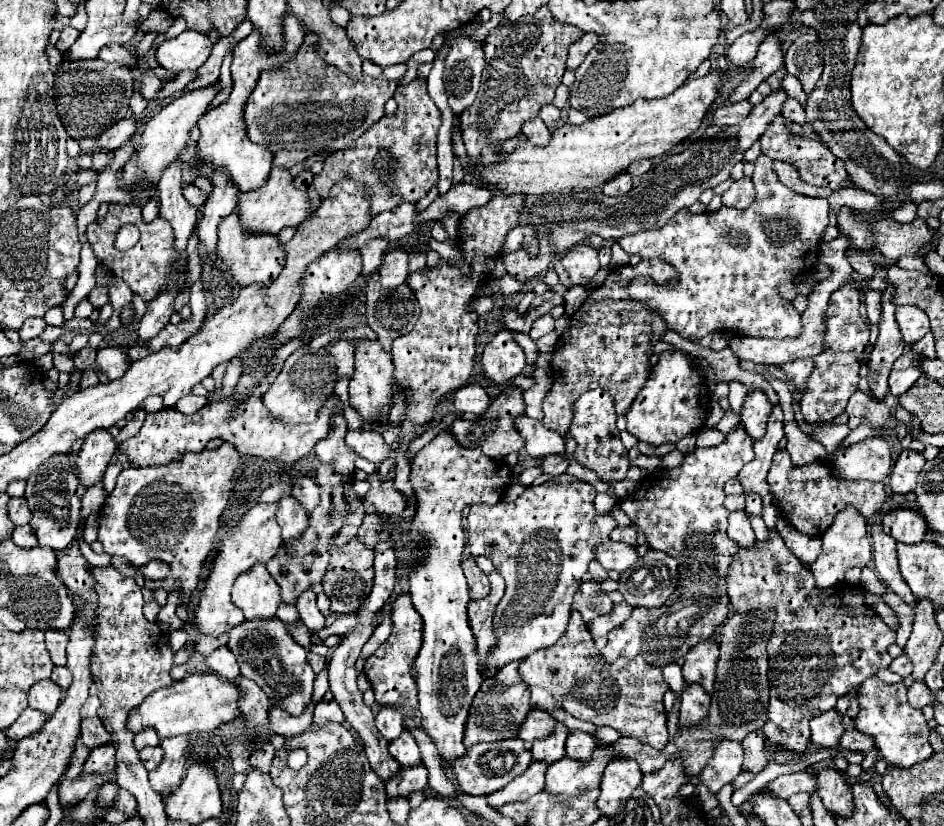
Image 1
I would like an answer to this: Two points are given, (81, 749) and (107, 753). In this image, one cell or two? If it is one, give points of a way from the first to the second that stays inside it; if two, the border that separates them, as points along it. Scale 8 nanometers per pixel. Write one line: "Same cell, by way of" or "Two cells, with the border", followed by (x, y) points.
Two cells, with the border (81, 775), (86, 760), (90, 755), (91, 749)

